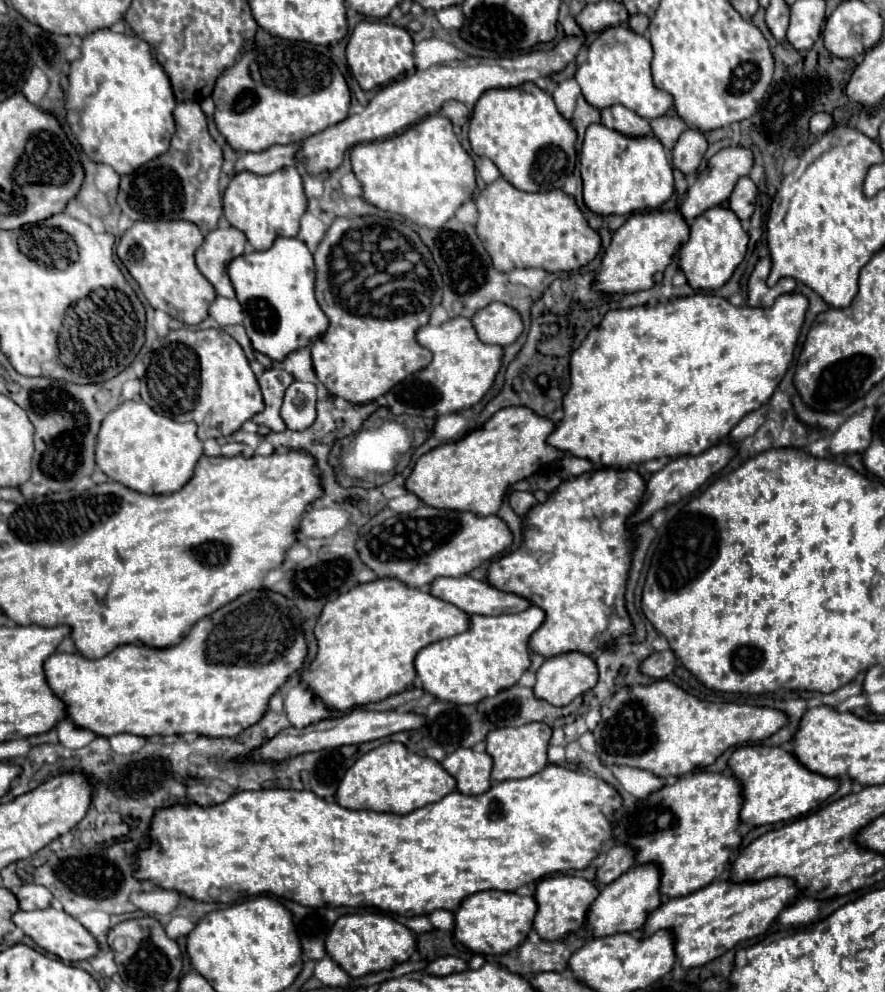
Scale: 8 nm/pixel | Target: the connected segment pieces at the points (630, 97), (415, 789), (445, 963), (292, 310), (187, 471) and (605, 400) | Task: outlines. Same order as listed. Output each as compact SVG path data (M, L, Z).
M622 24L622 26L604 30L588 46L586 60L578 66L574 80L578 82L582 96L590 106L604 110L604 108L622 104L632 112L636 112L638 116L652 120L666 114L666 110L672 106L672 96L658 90L652 84L650 62L652 62L652 46L648 38L638 36L636 32L630 32L630 28Z
M384 742L352 764L338 786L336 800L340 806L350 810L408 814L416 808L442 800L454 790L456 780L442 768L440 762L408 752L402 742Z
M444 956L444 958L436 958L426 966L428 974L434 976L446 976L446 974L454 974L454 972L464 972L468 968L468 964L456 956Z
M278 236L274 244L264 252L242 254L228 264L228 276L232 280L234 290L238 290L238 302L244 308L244 328L254 350L270 356L274 362L284 360L290 352L308 346L322 332L326 332L326 316L318 308L314 296L314 260L310 250L298 238L282 238Z
M126 400L120 408L112 410L98 432L96 442L96 464L98 468L110 476L114 482L140 492L140 494L174 494L178 492L194 474L194 466L204 454L202 440L196 436L196 424L194 422L176 422L172 418L156 414L148 404Z
M694 294L688 298L668 300L666 304L660 302L656 306L634 306L634 308L624 308L624 310L620 308L620 310L606 312L602 322L588 332L582 346L578 350L574 350L574 354L570 356L570 390L562 398L564 416L546 442L550 446L554 446L556 450L562 450L562 452L566 450L566 454L586 458L596 466L600 466L600 462L602 462L602 466L618 468L618 470L628 470L628 468L632 468L632 464L640 466L648 460L656 460L662 456L678 458L678 456L702 454L704 450L712 448L716 442L726 438L728 432L746 414L758 410L762 404L766 404L770 400L778 382L782 380L782 376L786 374L786 370L792 362L794 346L796 346L802 322L804 322L806 308L808 308L808 300L802 294L778 296L772 308L750 308L750 306L738 308L738 306L732 306L726 298L720 298L714 294Z

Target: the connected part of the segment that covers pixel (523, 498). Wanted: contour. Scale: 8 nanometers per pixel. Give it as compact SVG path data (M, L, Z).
M512 492L510 494L510 506L518 516L524 516L532 506L536 504L536 498L532 496L532 492Z

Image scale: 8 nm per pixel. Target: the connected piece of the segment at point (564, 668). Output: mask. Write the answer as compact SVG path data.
M566 652L566 654L558 654L558 656L544 660L544 664L536 672L534 694L554 706L566 706L576 696L594 688L596 682L598 682L598 666L596 666L594 658L588 654L582 654L582 652Z

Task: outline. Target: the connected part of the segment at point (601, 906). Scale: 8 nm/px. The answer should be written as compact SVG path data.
M642 864L642 866L632 866L626 874L616 878L612 884L604 886L590 906L584 922L584 932L588 932L594 938L604 938L612 934L628 934L636 932L642 928L644 920L652 910L660 906L660 870L656 864Z

